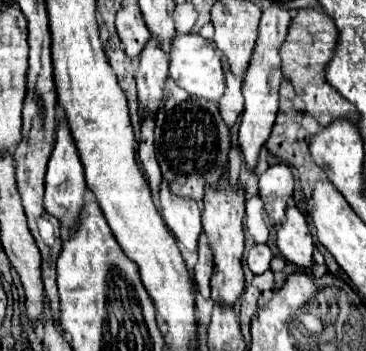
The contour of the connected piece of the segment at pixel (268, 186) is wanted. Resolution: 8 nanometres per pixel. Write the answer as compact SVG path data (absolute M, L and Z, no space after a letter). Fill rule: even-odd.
M274 164L260 174L260 198L268 216L276 222L284 222L284 210L294 192L294 178L286 164Z

